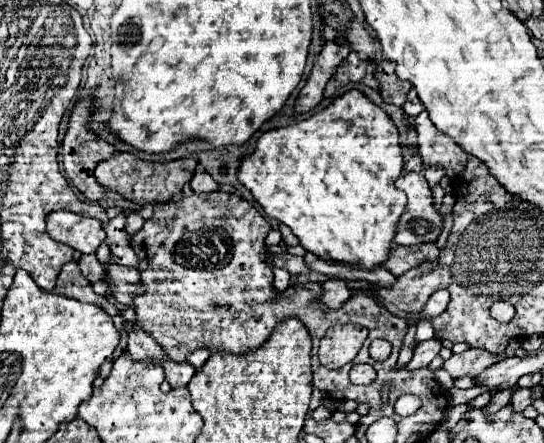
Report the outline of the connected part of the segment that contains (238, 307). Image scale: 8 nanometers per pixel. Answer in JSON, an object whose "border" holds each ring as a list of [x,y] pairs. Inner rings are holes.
{"border":[[[193,193],[189,197],[181,197],[177,203],[173,199],[167,203],[155,203],[153,217],[147,219],[141,231],[137,231],[129,241],[131,249],[139,257],[137,271],[141,273],[141,285],[145,289],[145,293],[133,295],[133,309],[137,315],[135,327],[149,333],[161,345],[169,359],[173,359],[175,363],[185,363],[187,355],[197,349],[209,349],[211,353],[227,351],[233,355],[245,355],[253,349],[259,349],[267,341],[275,323],[295,317],[307,327],[313,339],[311,359],[315,387],[323,389],[333,399],[357,399],[359,403],[367,401],[373,407],[381,407],[381,387],[387,385],[387,377],[397,363],[397,355],[407,333],[407,321],[389,313],[373,293],[363,289],[355,291],[339,311],[325,307],[311,289],[301,287],[299,283],[287,287],[283,293],[277,293],[273,287],[273,273],[269,271],[269,263],[265,263],[265,237],[269,229],[271,225],[265,221],[265,217],[259,215],[259,211],[237,193]],[[203,227],[222,227],[229,233],[235,249],[229,265],[223,268],[199,269],[175,263],[173,251],[183,233]],[[333,323],[355,323],[369,329],[369,335],[357,357],[341,369],[327,369],[317,359],[319,337]],[[375,337],[385,337],[393,345],[387,363],[379,363],[369,355],[369,343]],[[357,363],[371,363],[377,371],[377,379],[371,385],[359,387],[353,385],[351,379],[347,379],[351,367]]]}

